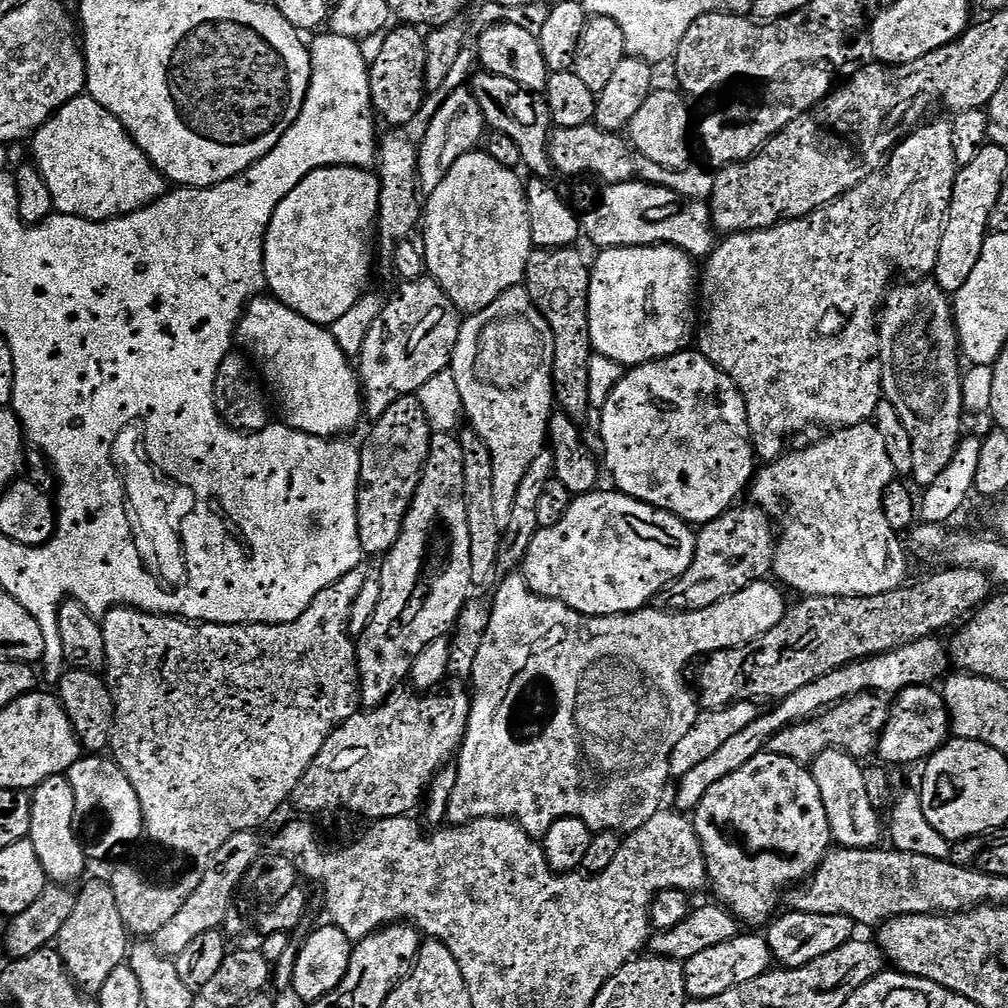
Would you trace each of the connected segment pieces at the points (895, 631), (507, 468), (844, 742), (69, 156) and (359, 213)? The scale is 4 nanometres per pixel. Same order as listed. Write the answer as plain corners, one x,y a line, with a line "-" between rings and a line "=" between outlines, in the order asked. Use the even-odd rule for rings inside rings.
951,566
940,571
944,572
936,572
933,576
918,581
913,588
903,586
890,593
878,594
877,597
809,596
801,599
801,604
796,604
793,608
791,605
785,611
782,622
778,622
774,630
762,634
757,640
751,640
741,648
727,648
711,653
703,661
705,664
700,672
700,692
698,688
699,707
718,711
740,701
785,700
790,694
794,694
794,690
802,690
802,686
810,686
810,682
834,670
854,664
858,660
867,660
870,656
880,656
883,652
904,648
915,640
935,637
940,634
936,632
950,627
951,624
959,625
965,617
987,604
993,595
994,581
987,572
977,568
=
533,301
522,304
520,316
490,324
484,332
482,344
464,344
464,335
458,334
450,371
454,374
454,382
458,382
458,394
462,394
464,415
467,423
472,423
469,424
471,431
479,436
492,455
494,514
498,514
501,526
510,522
510,512
514,510
514,500
518,498
526,470
530,470
530,462
534,462
534,458
538,458
538,454
546,448
548,421
554,415
553,362
554,334
-
498,324
508,324
508,332
504,332
506,336
502,336
508,340
494,340
500,338
496,332
-
490,372
498,372
494,384
516,384
516,376
520,372
524,382
522,394
508,394
504,390
488,386
492,384
=
860,693
822,712
817,718
792,724
779,732
772,743
772,750
779,756
789,757
803,764
811,764
824,752
839,750
857,758
879,749
882,733
891,718
889,701
877,693
-
848,712
852,712
852,724
848,724
=
87,94
74,98
71,102
58,109
41,128
37,129
35,135
31,137
30,144
32,144
33,154
36,155
36,160
34,159
35,167
39,168
40,176
48,187
48,193
52,195
53,209
61,216
77,216
83,220
114,220
118,216
129,216
137,208
165,195
166,181
164,177
148,161
146,154
140,147
134,143
130,133
122,126
122,122
118,122
118,118
114,118
114,114
107,112
100,103
=
335,167
335,168
320,168
318,170
314,170
309,174
308,177
304,178
302,182
298,182
298,186
294,186
294,190
290,190
290,194
286,194
286,198
282,198
282,202
280,205
274,210
274,218
270,222
270,226
268,227
268,238
264,241
264,279
266,281
266,288
275,299
279,300
281,304
284,304
288,308
292,308
295,312
300,316
305,316
307,320
310,322
314,322
315,324
319,324
321,326
331,326
332,324
338,322
340,318
344,314
349,313
350,308
355,304
358,304
361,299
363,299
366,289
368,287
368,279
372,276
372,240
374,244
374,237
378,232
378,217
380,214
380,177
377,175
375,171
369,170
367,168
351,168
351,167

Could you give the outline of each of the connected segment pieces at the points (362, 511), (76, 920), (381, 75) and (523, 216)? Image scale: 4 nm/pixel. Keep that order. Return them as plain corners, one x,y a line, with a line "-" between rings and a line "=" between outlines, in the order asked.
415,394
398,398
371,427
368,441
359,449
358,538
365,557
380,558
398,542
398,534
402,534
404,519
424,473
433,431
=
107,879
89,880
85,881
87,884
84,889
79,889
76,910
60,934
58,951
77,985
85,993
96,994
106,980
114,974
114,970
125,963
130,951
130,933
122,922
122,914
118,914
118,898
114,898
111,883
=
416,26
396,27
400,28
394,29
395,27
393,27
379,41
379,43
381,42
380,49
377,50
376,57
371,57
368,77
370,78
370,94
372,95
371,105
375,115
380,120
384,119
388,124
404,126
421,109
426,95
424,83
424,71
426,70
424,42
426,36
=
473,150
466,155
458,158
451,166
442,182
434,193
426,196
426,207
422,212
422,233
424,232
424,242
422,241
422,251
427,271
430,273
431,279
439,284
440,289
450,298
450,302
455,306
457,312
461,314
471,314
486,310
486,306
490,306
499,298
506,290
511,288
519,288
524,284
524,271
528,265
530,254
534,251
532,243
532,235
530,234
530,214
528,213
528,194
526,191
525,181
520,181
516,177
517,173
506,166
498,166
498,162
494,162
494,158
490,158
488,153
483,150

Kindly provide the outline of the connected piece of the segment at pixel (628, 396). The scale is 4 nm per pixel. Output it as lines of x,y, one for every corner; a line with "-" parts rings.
683,350
672,356
662,357
660,360
650,361
648,364
640,364
629,367
624,377
615,386
611,395
605,400
600,413
600,440
604,443
604,456
602,452
602,464
612,475
612,480
617,489
626,496
632,496
643,504
649,504
655,508
661,508
672,512
680,520
687,520
693,526
703,526
711,520
716,520
726,511
729,511
737,503
740,495
745,495
746,489
751,485
754,477
754,449
752,446
752,431
748,429
748,415
746,414
746,402
738,390
738,386
718,366
711,364
699,350

